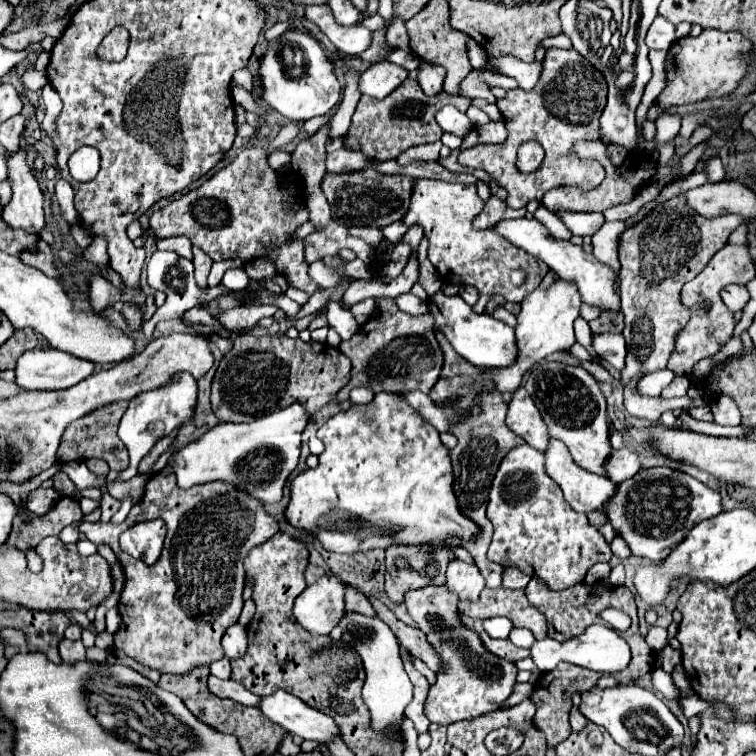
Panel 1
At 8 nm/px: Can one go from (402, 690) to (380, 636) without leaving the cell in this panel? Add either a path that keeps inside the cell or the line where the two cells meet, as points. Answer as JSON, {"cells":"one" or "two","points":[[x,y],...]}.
{"cells":"one","points":[[384,665]]}

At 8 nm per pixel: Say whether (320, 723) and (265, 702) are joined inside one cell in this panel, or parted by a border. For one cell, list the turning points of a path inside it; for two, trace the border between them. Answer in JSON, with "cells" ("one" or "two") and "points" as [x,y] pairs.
{"cells":"one","points":[[305,714]]}

